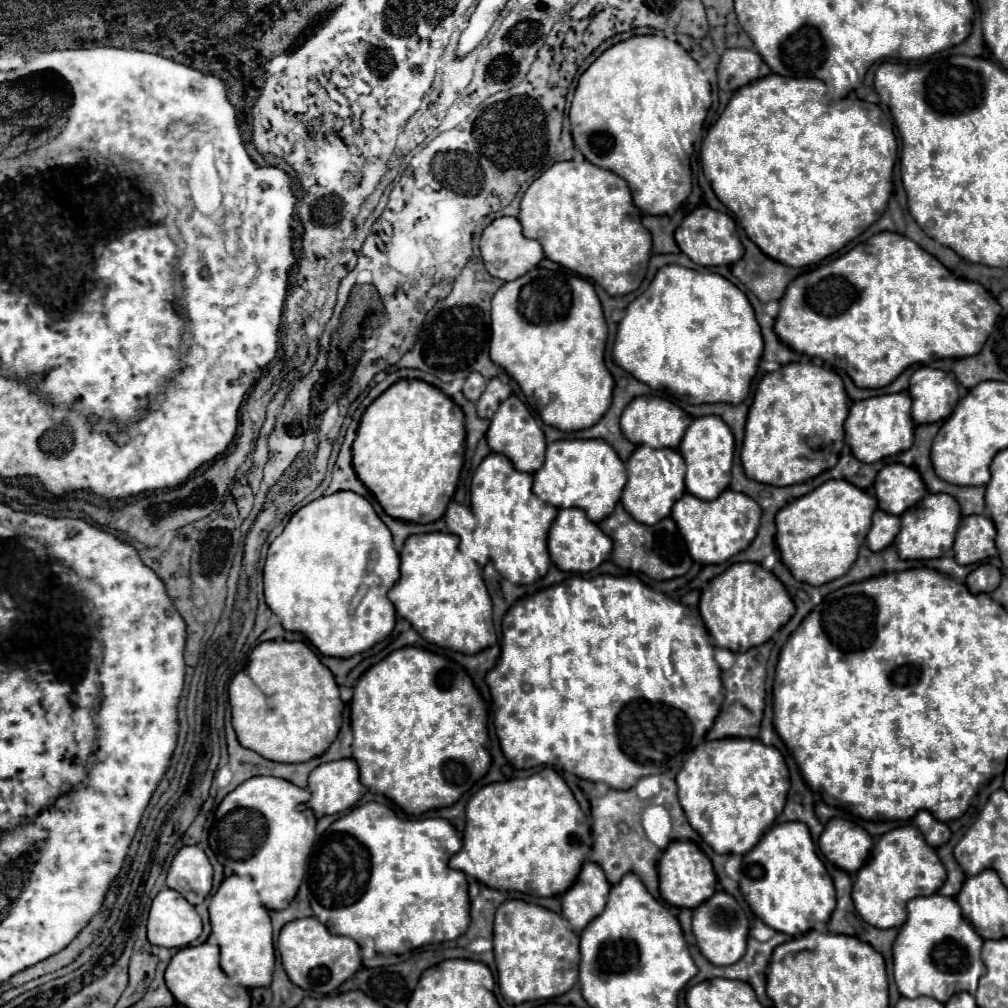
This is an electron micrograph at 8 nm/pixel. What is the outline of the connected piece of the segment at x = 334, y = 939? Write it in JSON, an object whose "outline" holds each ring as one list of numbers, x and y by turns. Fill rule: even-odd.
{"outline":[[315,917,289,921,281,929,277,949,281,953,283,969,289,975,289,979,295,985,299,985,301,989,315,991,321,995,333,993,343,981,353,977,353,973,361,967,359,945,349,937,331,935,327,931,327,927,323,923,319,923]]}

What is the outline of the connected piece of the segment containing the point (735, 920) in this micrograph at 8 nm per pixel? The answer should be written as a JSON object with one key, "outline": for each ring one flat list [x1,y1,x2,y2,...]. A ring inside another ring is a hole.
{"outline":[[717,891,711,899,693,909,693,935,701,953,715,965,731,965,743,957,749,933,749,921,741,905,727,891]]}

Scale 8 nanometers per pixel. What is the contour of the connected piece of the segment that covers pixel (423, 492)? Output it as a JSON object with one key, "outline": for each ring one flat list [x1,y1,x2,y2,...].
{"outline":[[399,379,365,411,353,443,353,467,381,507,393,519,431,523,443,517,451,501,465,455,465,419,461,407,441,389,421,379]]}

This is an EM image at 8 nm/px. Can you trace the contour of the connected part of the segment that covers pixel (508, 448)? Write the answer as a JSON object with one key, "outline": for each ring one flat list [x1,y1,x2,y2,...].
{"outline":[[511,395,507,401,503,401,499,405,499,411,491,419,491,427,487,431,487,443,489,443,491,451,507,455,519,471,535,473,543,465,545,447,547,447,545,435,537,423,537,419,531,415,531,411,525,407,525,403,517,395]]}

